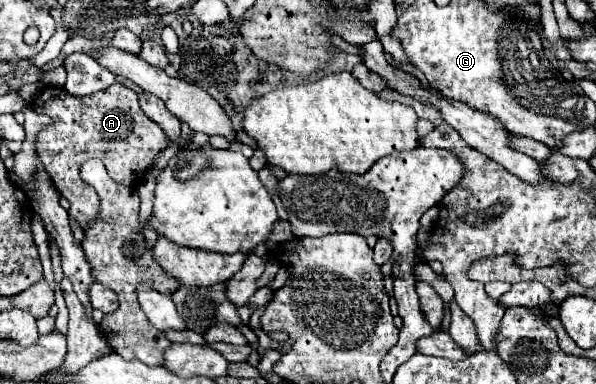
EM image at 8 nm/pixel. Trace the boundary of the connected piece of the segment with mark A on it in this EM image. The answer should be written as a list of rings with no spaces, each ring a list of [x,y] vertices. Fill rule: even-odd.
[[[113,83],[109,89],[105,91],[97,91],[93,95],[85,95],[85,97],[75,97],[75,95],[69,95],[63,87],[43,87],[35,99],[31,101],[31,107],[37,111],[37,113],[43,113],[47,117],[53,119],[51,125],[43,127],[37,135],[37,153],[43,161],[43,167],[47,169],[53,185],[57,187],[57,191],[69,199],[71,203],[71,209],[69,209],[69,215],[85,229],[87,223],[99,213],[99,195],[93,187],[89,187],[81,177],[79,177],[79,169],[81,165],[87,161],[87,159],[101,159],[107,173],[111,175],[111,179],[115,179],[117,183],[121,185],[127,185],[127,187],[135,187],[139,185],[139,181],[145,177],[147,173],[147,167],[151,165],[151,161],[155,159],[155,155],[159,151],[163,151],[167,145],[169,145],[169,139],[165,135],[165,131],[155,123],[151,121],[139,107],[139,101],[137,101],[137,93],[133,89],[127,89],[125,85],[121,83]]]

